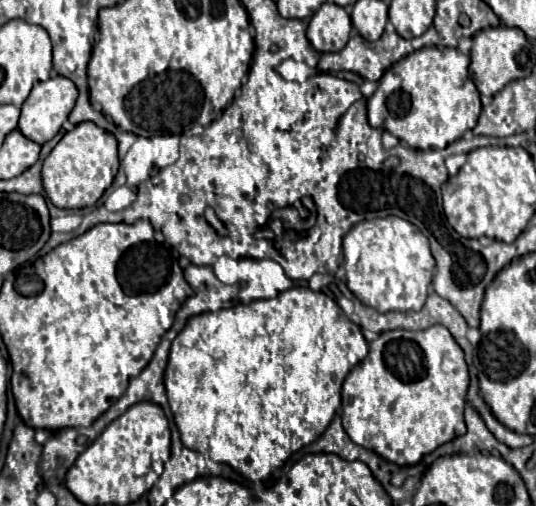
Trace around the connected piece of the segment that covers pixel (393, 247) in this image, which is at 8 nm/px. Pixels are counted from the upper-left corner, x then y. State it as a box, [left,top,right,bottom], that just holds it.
[343,215,435,311]

